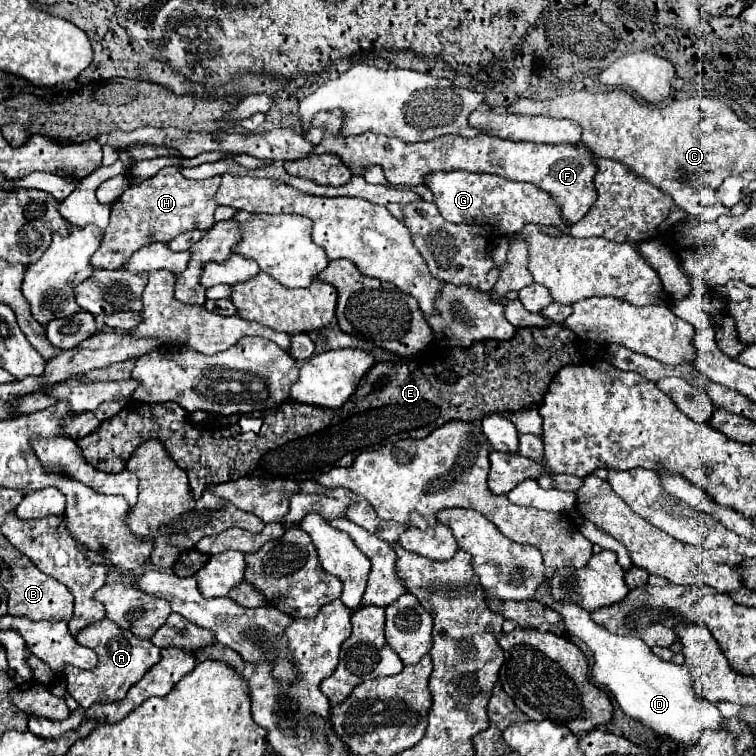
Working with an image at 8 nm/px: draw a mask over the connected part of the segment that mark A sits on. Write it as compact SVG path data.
M102 619L98 623L92 623L90 627L82 629L76 635L76 641L84 647L90 647L98 655L98 665L92 671L82 671L78 667L66 667L66 683L68 693L78 701L80 707L88 709L92 703L114 703L120 701L128 689L144 677L144 673L160 661L160 649L146 639L138 639L130 631L120 629L114 621Z

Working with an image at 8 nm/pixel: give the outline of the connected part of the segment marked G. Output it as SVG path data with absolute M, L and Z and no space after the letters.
M436 171L426 175L424 185L434 193L434 203L442 213L442 217L452 223L490 225L500 229L502 235L518 233L524 227L524 223L554 225L558 229L570 227L570 221L562 219L554 197L532 183L516 183L498 175L484 175L484 173Z

